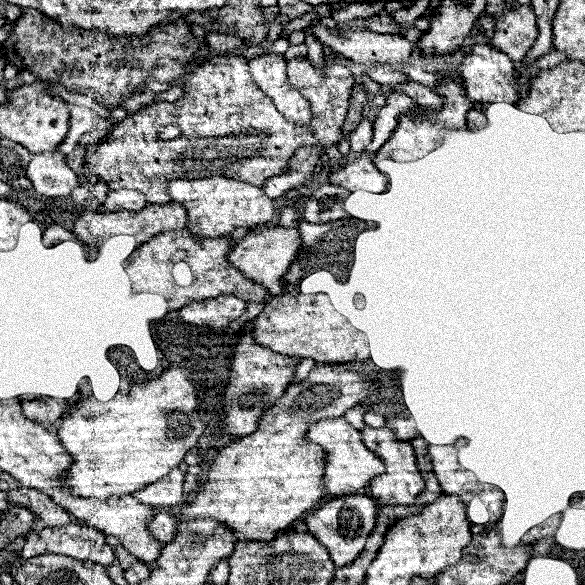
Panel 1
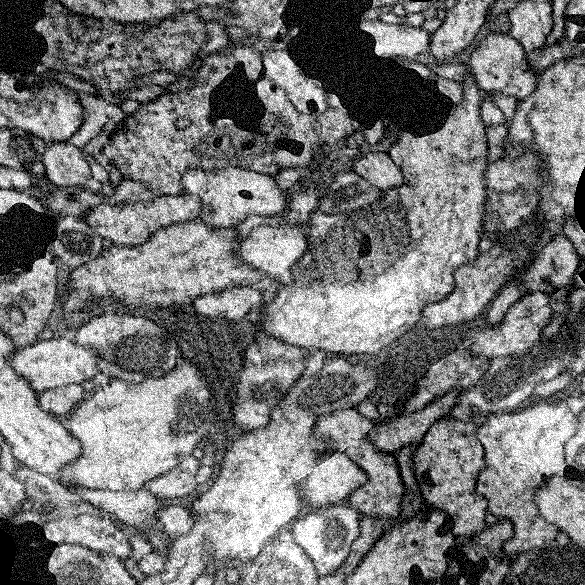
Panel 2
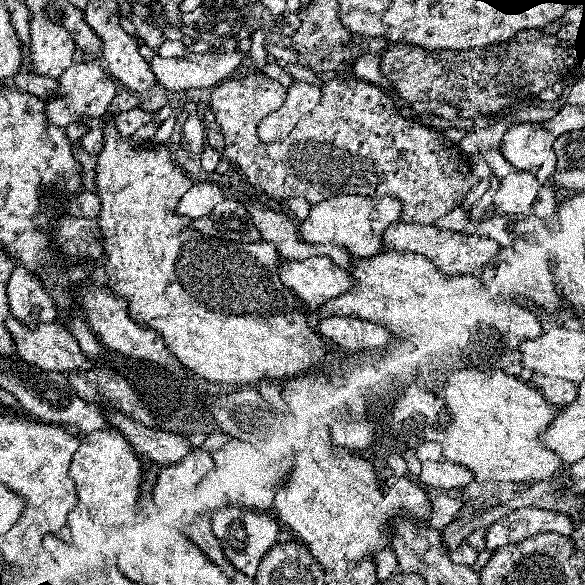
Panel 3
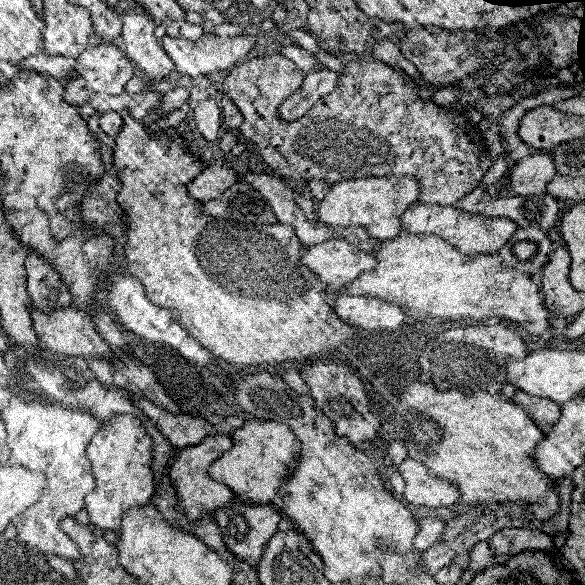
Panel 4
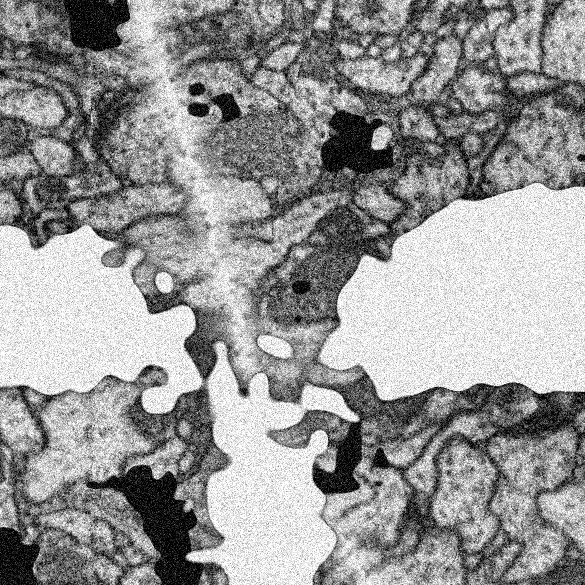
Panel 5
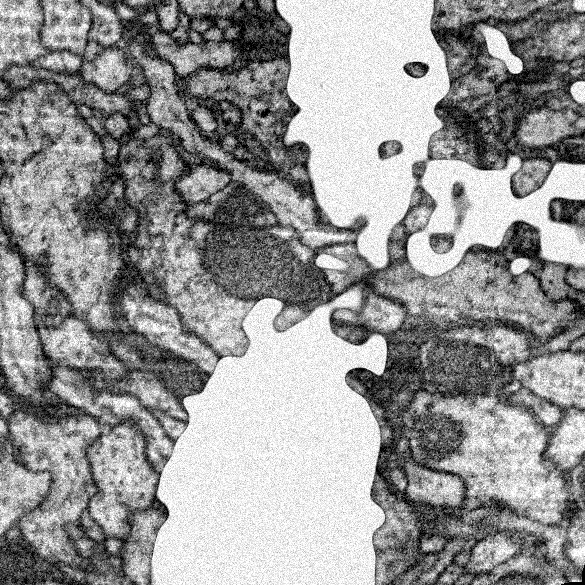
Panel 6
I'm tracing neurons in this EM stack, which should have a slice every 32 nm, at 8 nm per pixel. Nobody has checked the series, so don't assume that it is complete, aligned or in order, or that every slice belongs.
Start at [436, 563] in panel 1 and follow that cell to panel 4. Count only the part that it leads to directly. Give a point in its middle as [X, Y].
[172, 562]

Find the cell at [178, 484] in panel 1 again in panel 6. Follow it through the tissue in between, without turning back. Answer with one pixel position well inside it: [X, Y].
[427, 486]

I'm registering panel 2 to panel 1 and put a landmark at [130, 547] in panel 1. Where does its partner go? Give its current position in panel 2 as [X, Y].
[145, 538]

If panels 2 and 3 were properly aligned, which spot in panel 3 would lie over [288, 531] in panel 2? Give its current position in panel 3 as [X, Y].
[281, 532]

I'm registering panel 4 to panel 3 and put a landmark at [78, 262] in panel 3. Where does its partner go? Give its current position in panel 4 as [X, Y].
[95, 243]

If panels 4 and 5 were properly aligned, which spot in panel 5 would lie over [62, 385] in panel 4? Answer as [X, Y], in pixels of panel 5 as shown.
[522, 405]

